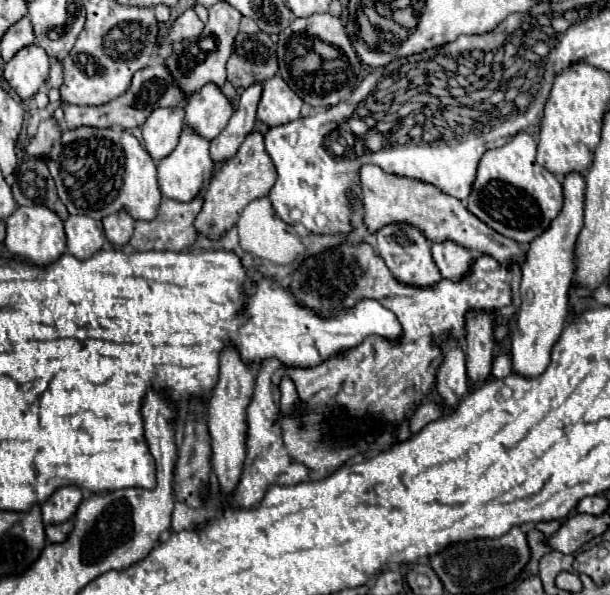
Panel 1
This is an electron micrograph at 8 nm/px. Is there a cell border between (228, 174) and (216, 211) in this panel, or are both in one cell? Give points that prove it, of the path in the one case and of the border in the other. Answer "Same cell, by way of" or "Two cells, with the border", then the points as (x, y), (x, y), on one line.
Same cell, by way of (220, 208)

